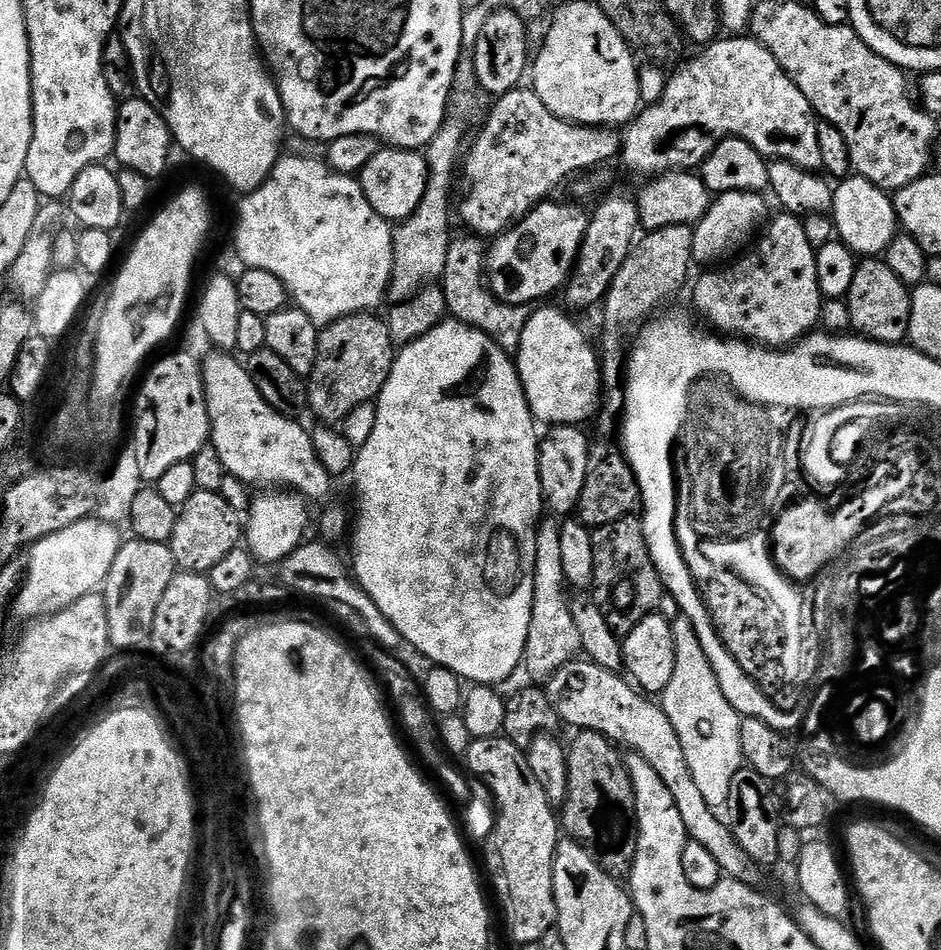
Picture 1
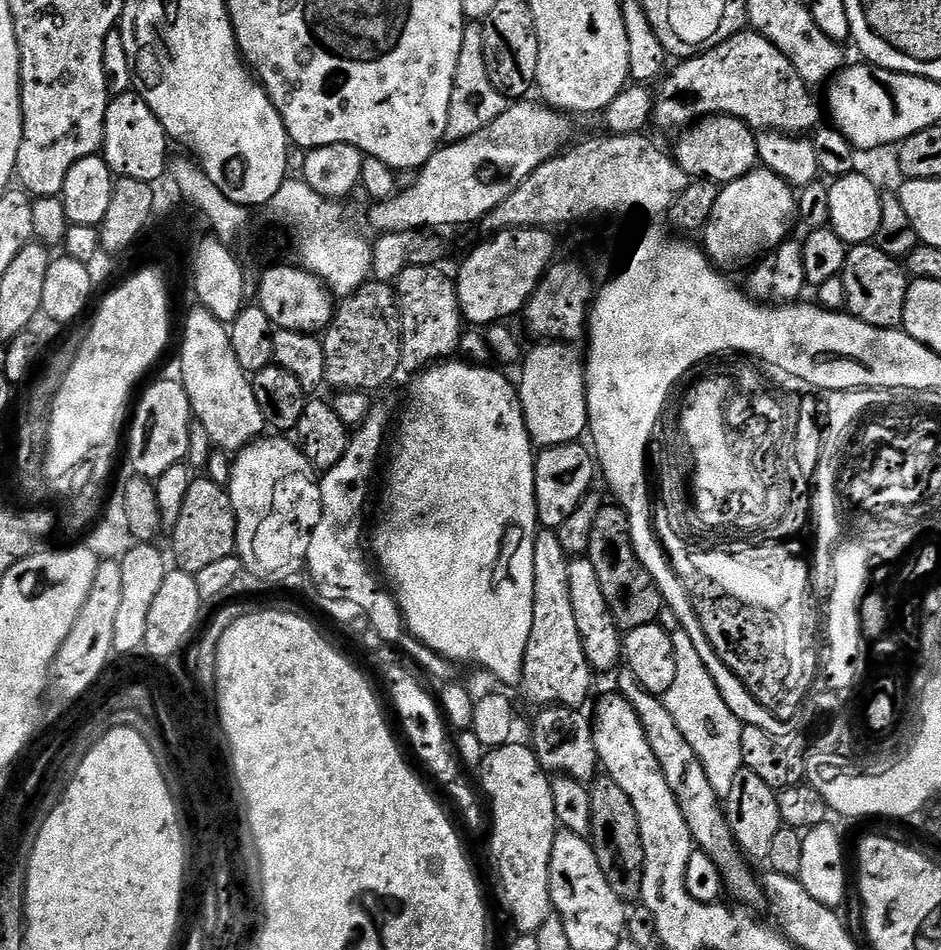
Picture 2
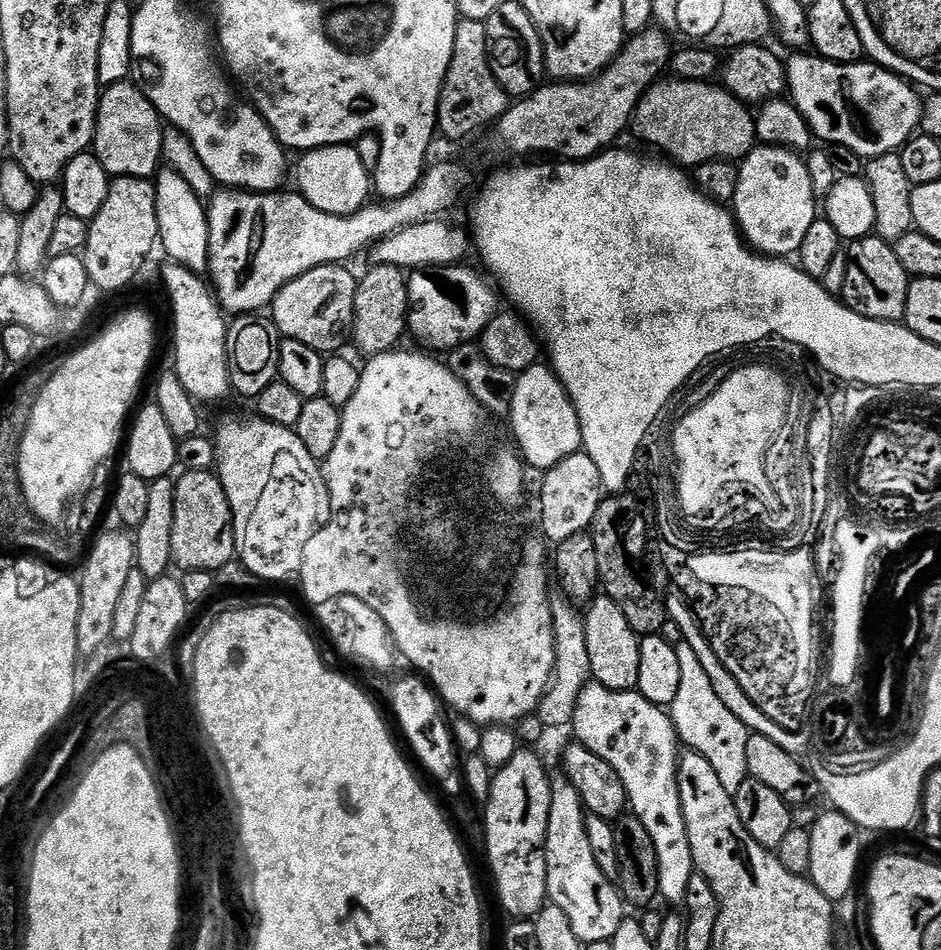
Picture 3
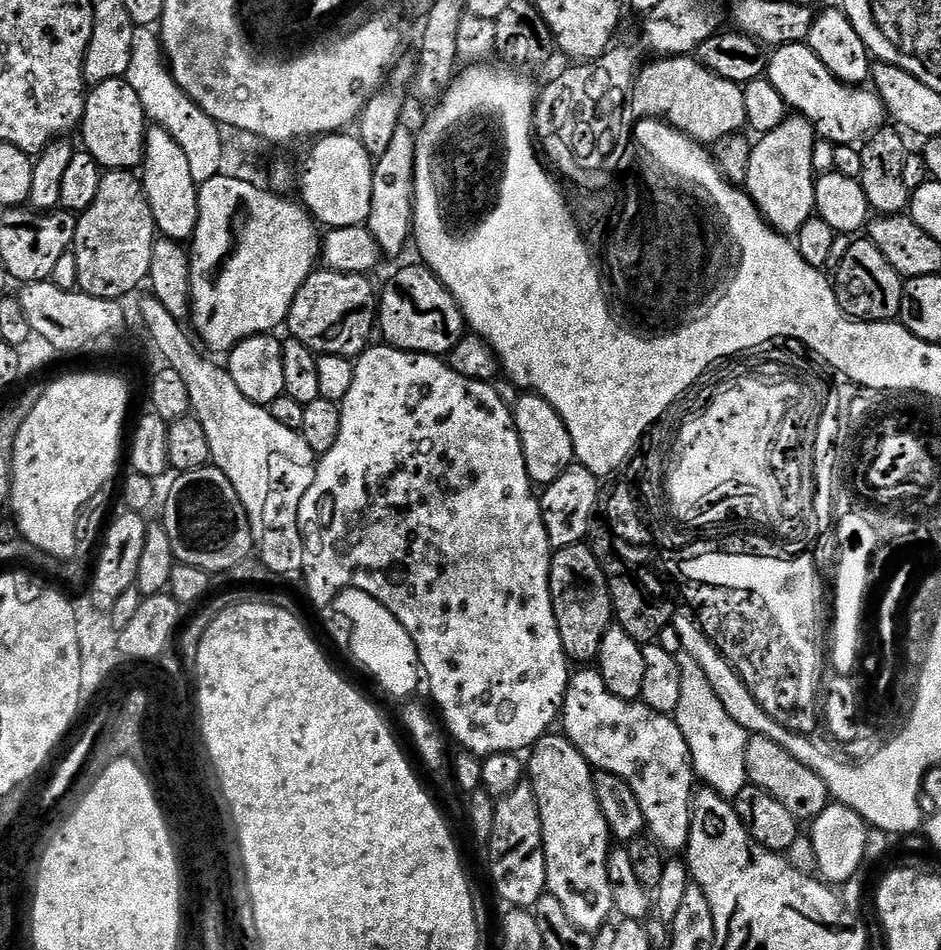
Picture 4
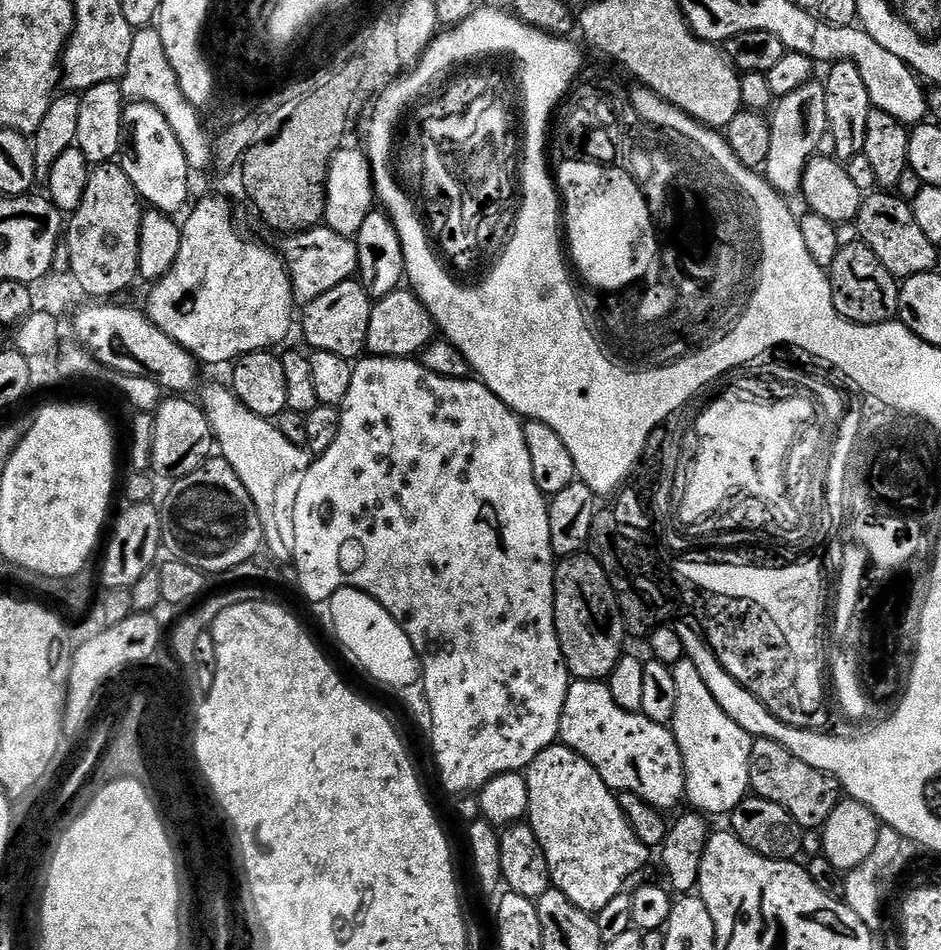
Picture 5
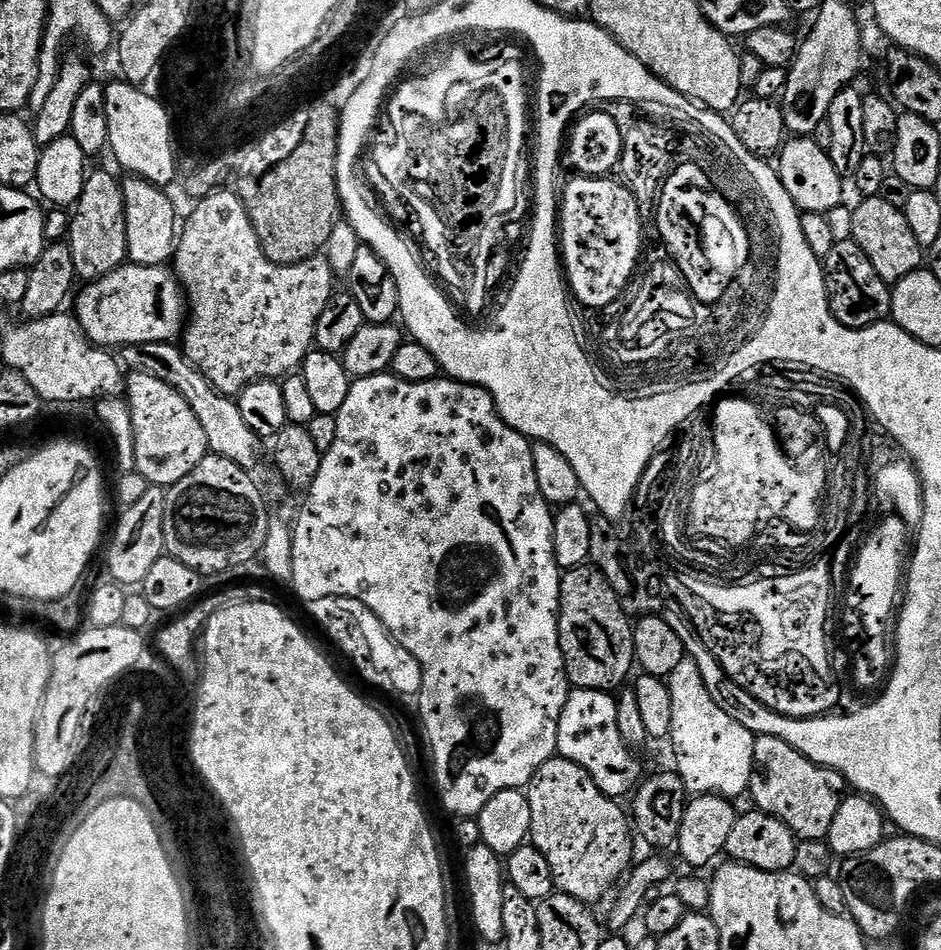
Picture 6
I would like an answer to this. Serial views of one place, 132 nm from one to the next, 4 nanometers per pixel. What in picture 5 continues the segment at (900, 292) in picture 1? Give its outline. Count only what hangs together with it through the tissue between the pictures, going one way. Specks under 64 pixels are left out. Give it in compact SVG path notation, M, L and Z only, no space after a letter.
M857 242L854 246L846 246L838 250L838 258L834 258L832 267L828 272L828 281L832 283L832 301L838 314L852 324L886 324L897 319L900 311L900 284L895 276L874 258L874 250L865 244Z

